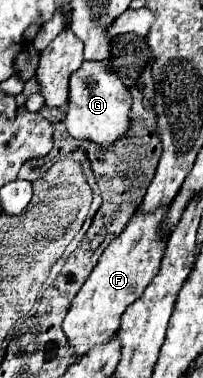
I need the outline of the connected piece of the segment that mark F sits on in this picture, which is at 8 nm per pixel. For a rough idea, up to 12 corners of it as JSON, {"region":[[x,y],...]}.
{"region":[[169,206],[135,212],[63,320],[71,356],[115,338],[157,276]]}

